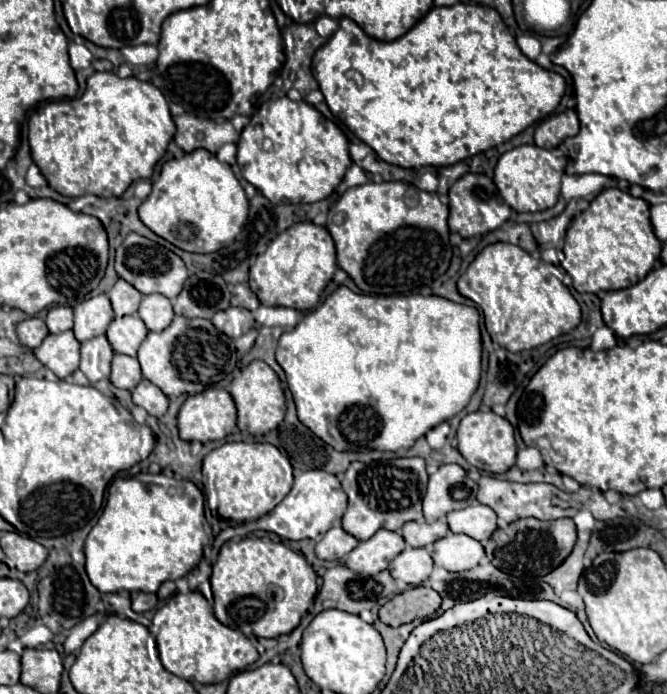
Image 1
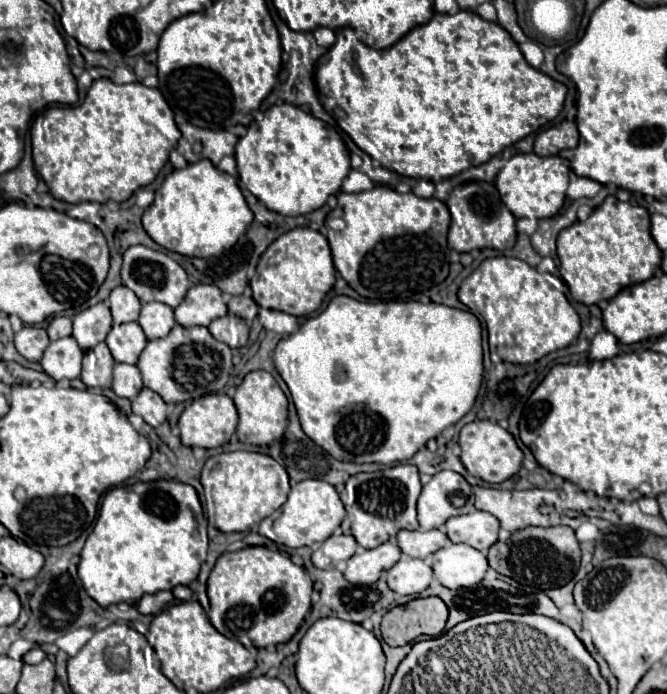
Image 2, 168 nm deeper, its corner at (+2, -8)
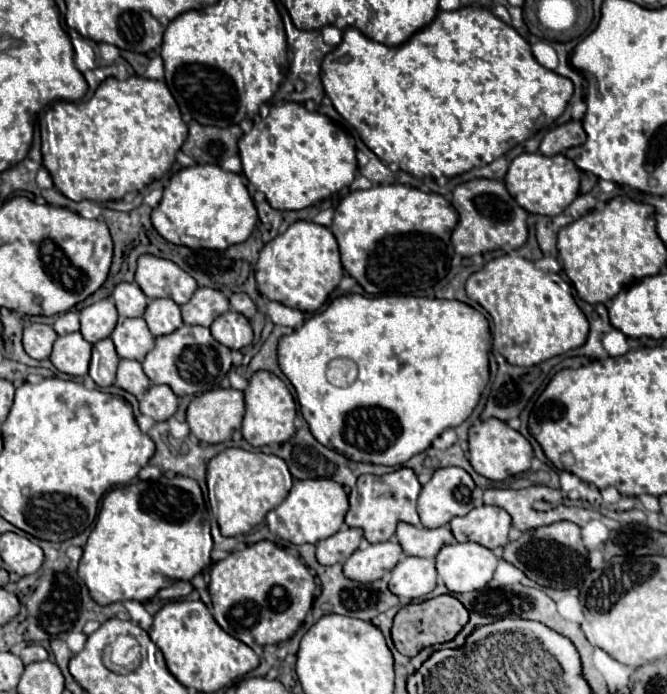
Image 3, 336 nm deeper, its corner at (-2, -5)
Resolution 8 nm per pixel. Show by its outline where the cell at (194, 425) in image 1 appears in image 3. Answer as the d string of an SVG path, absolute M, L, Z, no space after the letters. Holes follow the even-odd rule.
M212 389L192 399L186 411L190 433L202 443L222 443L240 429L244 397L236 389Z

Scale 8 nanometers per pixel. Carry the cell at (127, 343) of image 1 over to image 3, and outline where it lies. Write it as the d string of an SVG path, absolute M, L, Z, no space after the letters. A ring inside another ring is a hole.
M144 319L118 321L110 337L116 345L118 355L124 359L134 359L134 361L144 361L146 353L154 345L154 337Z

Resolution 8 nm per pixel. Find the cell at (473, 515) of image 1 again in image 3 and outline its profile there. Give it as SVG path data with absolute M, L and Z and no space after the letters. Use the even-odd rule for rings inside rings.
M482 505L462 517L454 517L450 529L456 541L474 541L488 549L496 549L508 543L510 515L500 507Z

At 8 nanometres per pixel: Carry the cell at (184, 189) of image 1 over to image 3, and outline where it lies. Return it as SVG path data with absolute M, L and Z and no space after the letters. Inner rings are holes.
M194 165L180 169L176 175L172 175L168 187L164 189L164 197L158 207L152 209L152 225L154 229L170 243L174 245L186 245L194 251L199 249L210 249L224 251L230 245L242 243L250 237L254 225L256 225L256 207L254 201L242 183L242 177L238 173L226 173L218 165Z

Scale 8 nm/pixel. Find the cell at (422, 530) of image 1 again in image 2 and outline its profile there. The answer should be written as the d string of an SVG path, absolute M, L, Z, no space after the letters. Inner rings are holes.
M400 530L398 532L400 550L412 558L426 558L448 544L450 544L450 540L444 530L428 530L428 532Z

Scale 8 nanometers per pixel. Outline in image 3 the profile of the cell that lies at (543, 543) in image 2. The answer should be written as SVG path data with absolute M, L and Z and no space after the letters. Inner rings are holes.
M558 521L524 533L520 539L510 541L504 547L502 559L510 561L514 567L518 567L528 579L536 581L538 585L554 589L578 587L584 575L588 573L588 549L582 543L580 527L570 521Z

